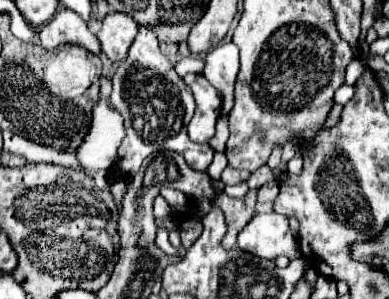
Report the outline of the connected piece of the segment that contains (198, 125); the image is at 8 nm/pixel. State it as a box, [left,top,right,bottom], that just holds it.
[184,73,222,143]

